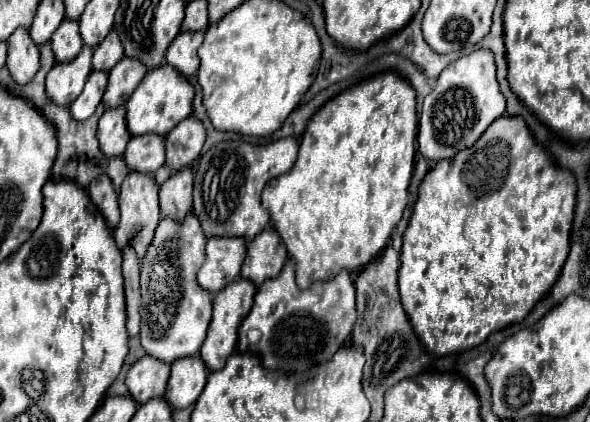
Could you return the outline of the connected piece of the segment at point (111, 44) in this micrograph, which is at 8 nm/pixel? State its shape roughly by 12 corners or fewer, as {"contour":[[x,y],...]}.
{"contour":[[114,31],[94,47],[92,71],[110,71],[124,49]]}

